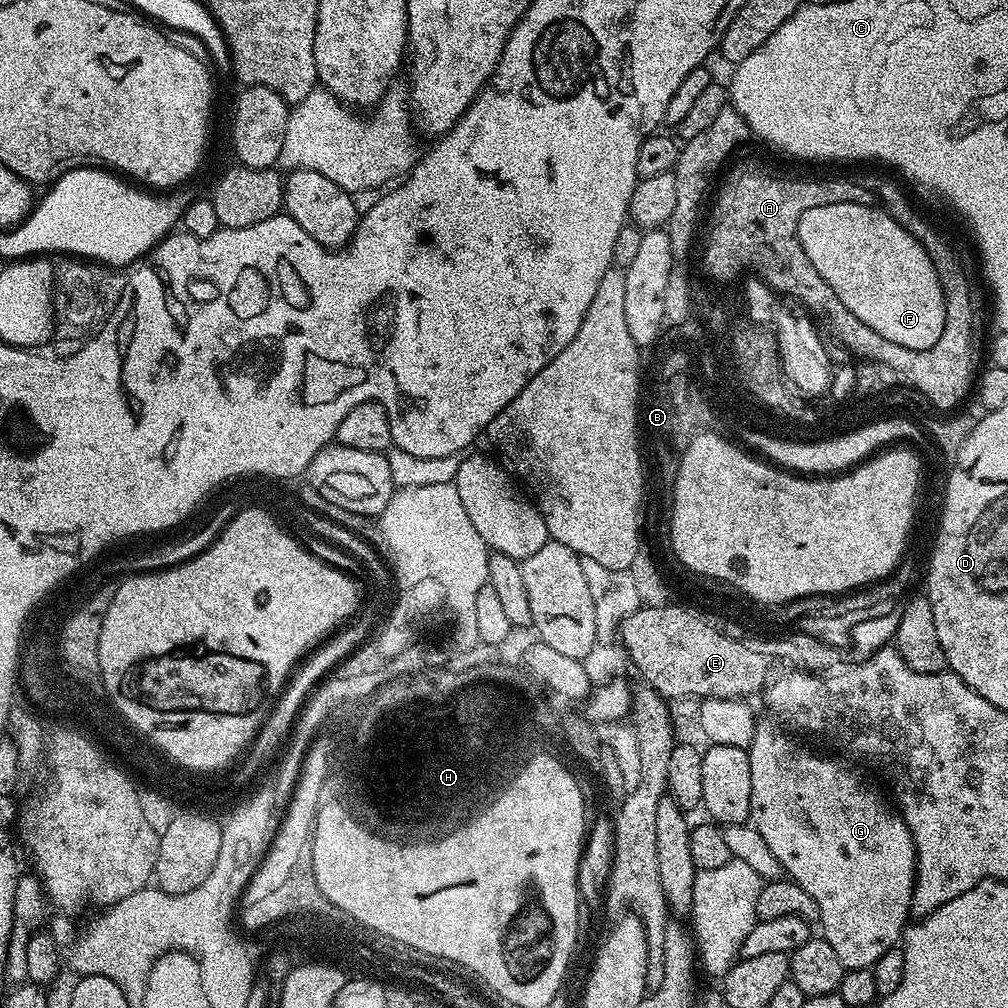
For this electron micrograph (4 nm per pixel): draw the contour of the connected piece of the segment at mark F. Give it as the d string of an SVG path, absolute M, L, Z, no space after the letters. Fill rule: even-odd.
M845 198L831 207L806 210L806 214L798 218L800 245L814 270L834 290L842 306L846 306L854 318L870 326L870 330L882 334L882 338L898 342L898 346L906 346L912 352L926 351L942 337L943 324L946 323L942 286L939 285L934 262L925 255L919 240L883 207L880 208L855 204L851 198Z

